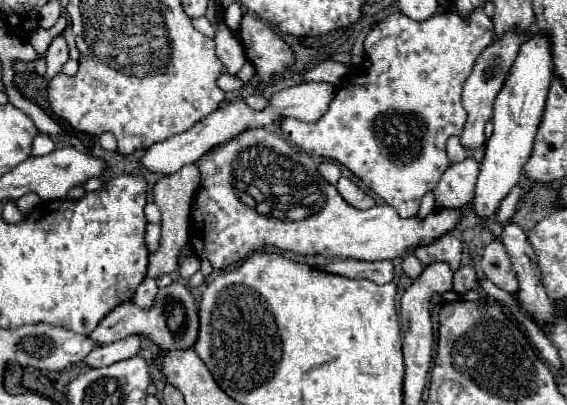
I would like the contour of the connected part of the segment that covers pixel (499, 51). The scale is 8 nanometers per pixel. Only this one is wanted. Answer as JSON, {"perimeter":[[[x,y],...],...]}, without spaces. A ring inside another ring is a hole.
{"perimeter":[[[518,27],[506,31],[502,37],[496,37],[478,57],[474,69],[472,69],[472,75],[466,79],[464,83],[464,91],[462,91],[462,103],[464,103],[464,109],[468,111],[468,121],[466,121],[466,127],[464,127],[464,133],[460,137],[460,143],[464,147],[480,147],[486,137],[484,137],[484,125],[486,121],[492,119],[492,107],[494,107],[494,99],[498,97],[500,89],[504,87],[506,83],[506,77],[508,77],[508,71],[512,69],[518,53],[520,53],[520,47],[522,43],[526,43],[530,37],[534,37],[534,31],[532,29],[526,29],[526,31],[520,31]]]}

